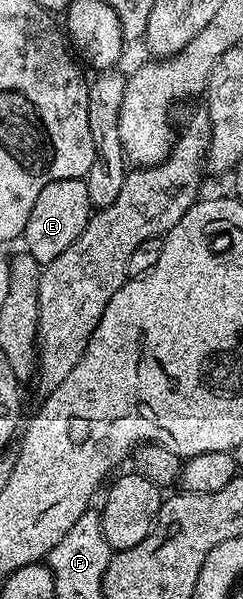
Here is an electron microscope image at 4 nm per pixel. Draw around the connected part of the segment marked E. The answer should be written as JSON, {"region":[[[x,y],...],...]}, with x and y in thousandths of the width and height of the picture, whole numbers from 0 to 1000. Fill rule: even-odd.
{"region":[[[342,297],[288,301],[222,301],[222,307],[189,307],[173,321],[156,321],[156,334],[140,334],[140,347],[123,347],[123,367],[107,367],[107,381],[91,392],[95,416],[144,437],[193,441],[218,437],[321,394],[337,394],[387,356],[370,334],[370,321],[354,321]]]}

